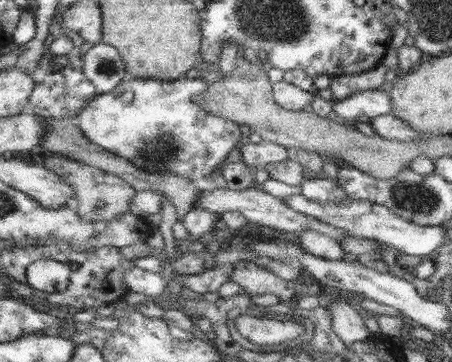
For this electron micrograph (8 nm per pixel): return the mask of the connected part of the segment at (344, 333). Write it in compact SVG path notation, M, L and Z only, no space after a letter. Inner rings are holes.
M336 299L330 309L333 312L334 331L346 345L368 341L368 339L374 337L364 326L362 316L352 308L352 303L347 300Z

